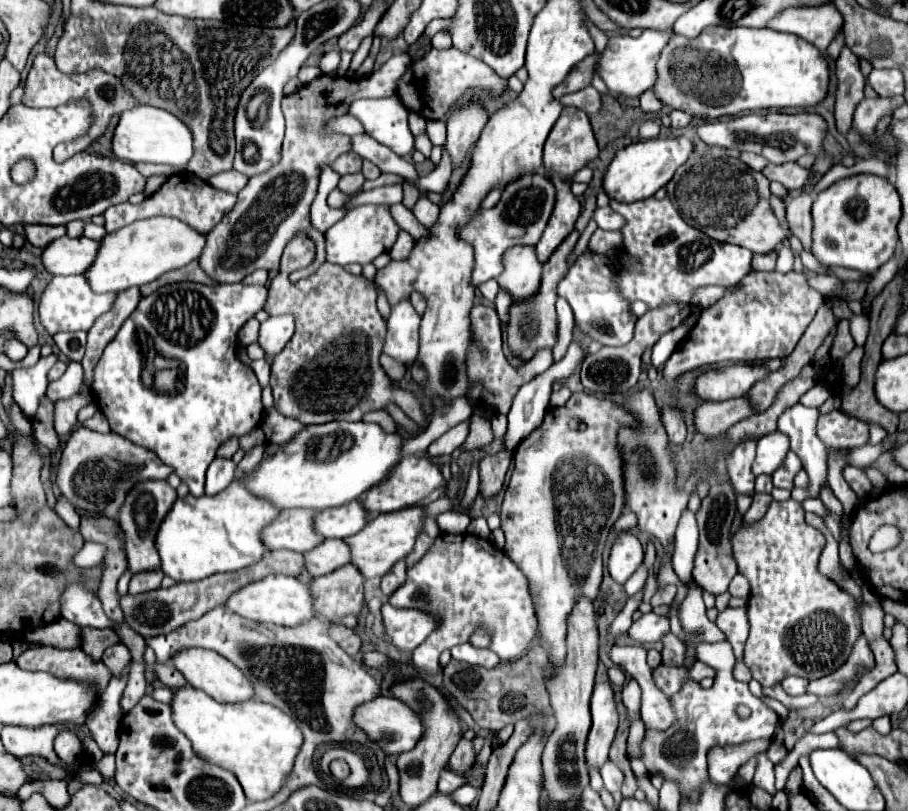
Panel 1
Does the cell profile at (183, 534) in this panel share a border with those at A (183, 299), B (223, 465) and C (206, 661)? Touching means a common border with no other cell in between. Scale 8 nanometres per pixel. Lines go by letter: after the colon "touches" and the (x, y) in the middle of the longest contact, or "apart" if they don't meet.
A: touches (196, 495)
B: touches (221, 490)
C: apart

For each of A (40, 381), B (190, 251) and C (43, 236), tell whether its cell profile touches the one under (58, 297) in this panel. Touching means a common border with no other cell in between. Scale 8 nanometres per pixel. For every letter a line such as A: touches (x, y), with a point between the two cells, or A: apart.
A: apart
B: touches (93, 290)
C: apart

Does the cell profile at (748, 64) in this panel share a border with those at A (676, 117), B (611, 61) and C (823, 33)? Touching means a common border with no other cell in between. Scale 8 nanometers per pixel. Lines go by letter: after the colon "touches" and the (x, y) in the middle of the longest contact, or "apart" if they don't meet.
A: touches (682, 111)
B: touches (657, 60)
C: touches (797, 37)

